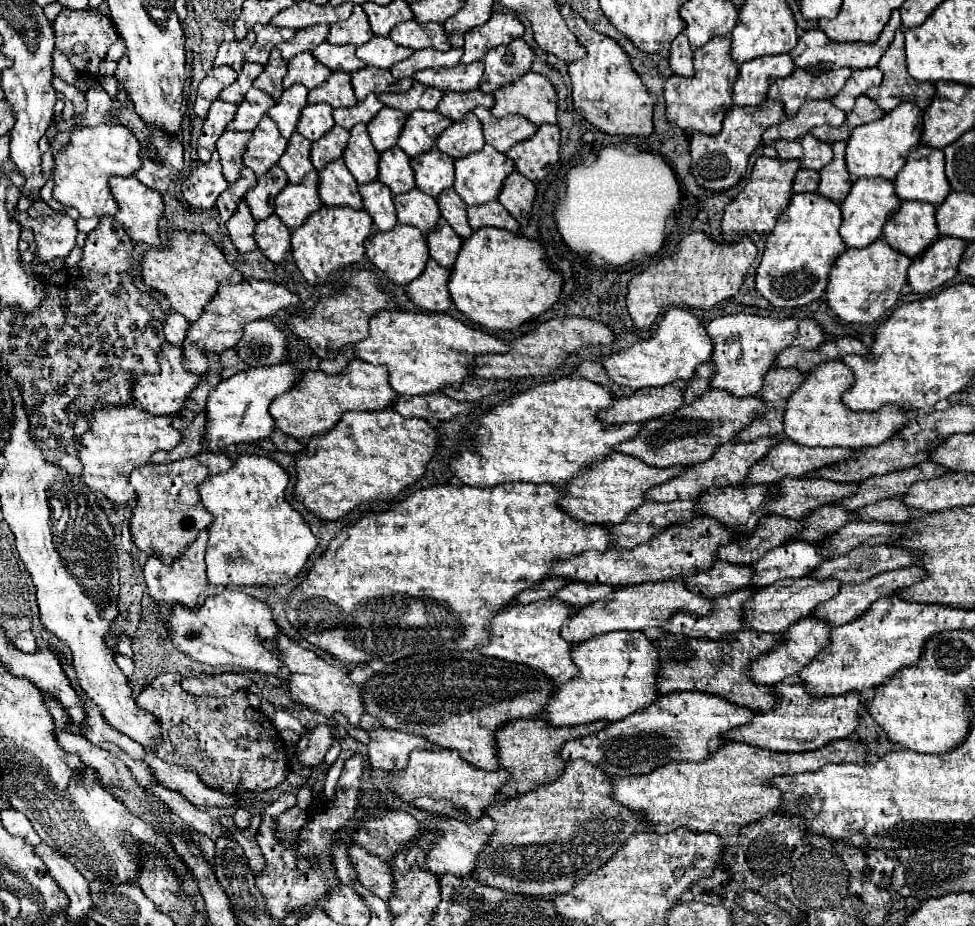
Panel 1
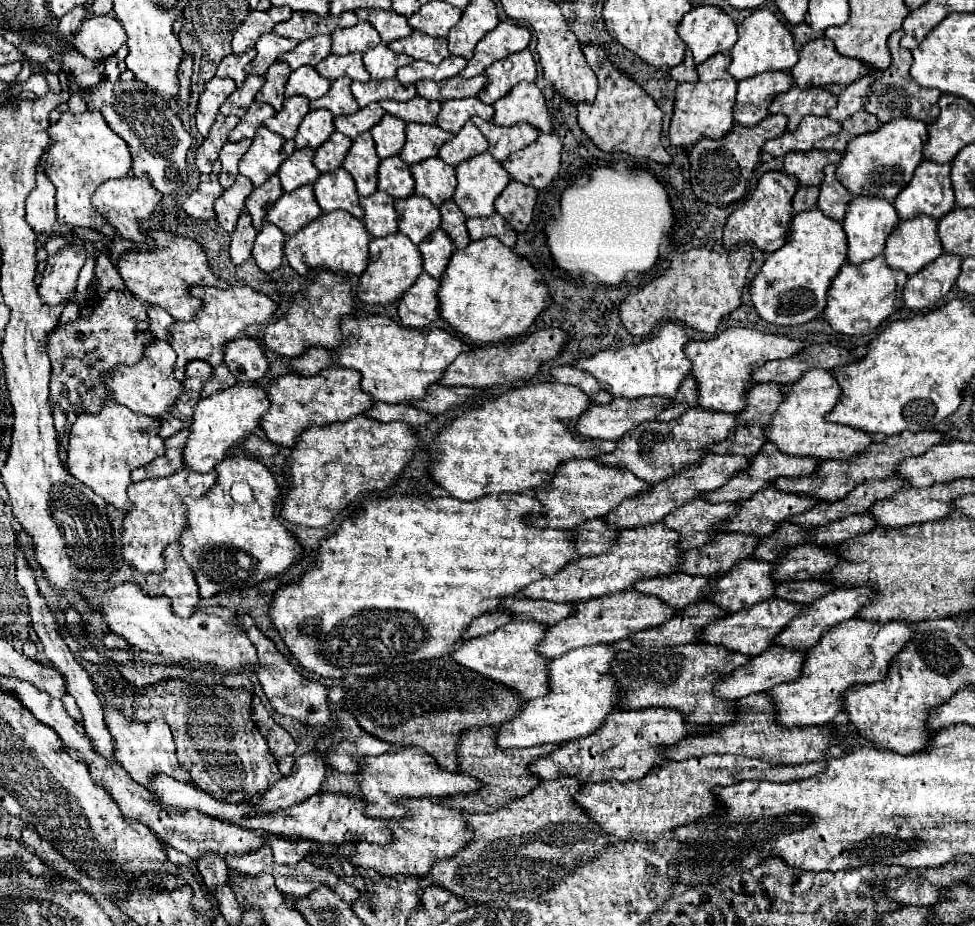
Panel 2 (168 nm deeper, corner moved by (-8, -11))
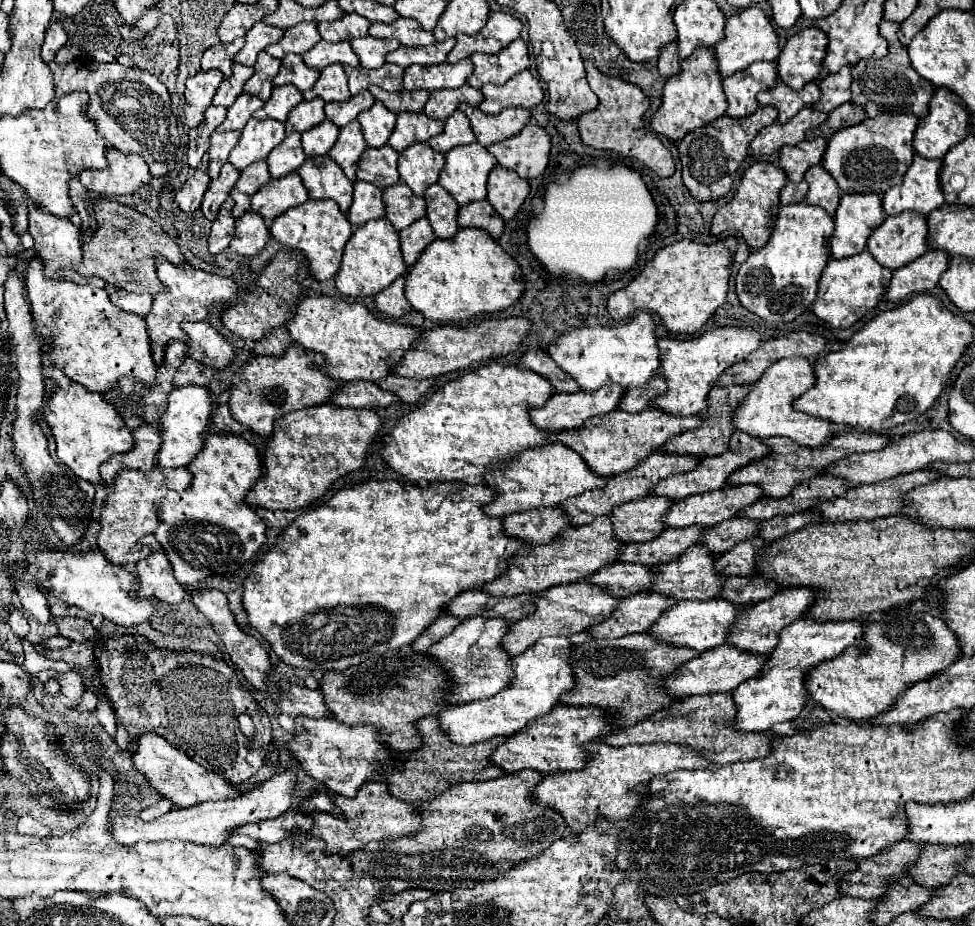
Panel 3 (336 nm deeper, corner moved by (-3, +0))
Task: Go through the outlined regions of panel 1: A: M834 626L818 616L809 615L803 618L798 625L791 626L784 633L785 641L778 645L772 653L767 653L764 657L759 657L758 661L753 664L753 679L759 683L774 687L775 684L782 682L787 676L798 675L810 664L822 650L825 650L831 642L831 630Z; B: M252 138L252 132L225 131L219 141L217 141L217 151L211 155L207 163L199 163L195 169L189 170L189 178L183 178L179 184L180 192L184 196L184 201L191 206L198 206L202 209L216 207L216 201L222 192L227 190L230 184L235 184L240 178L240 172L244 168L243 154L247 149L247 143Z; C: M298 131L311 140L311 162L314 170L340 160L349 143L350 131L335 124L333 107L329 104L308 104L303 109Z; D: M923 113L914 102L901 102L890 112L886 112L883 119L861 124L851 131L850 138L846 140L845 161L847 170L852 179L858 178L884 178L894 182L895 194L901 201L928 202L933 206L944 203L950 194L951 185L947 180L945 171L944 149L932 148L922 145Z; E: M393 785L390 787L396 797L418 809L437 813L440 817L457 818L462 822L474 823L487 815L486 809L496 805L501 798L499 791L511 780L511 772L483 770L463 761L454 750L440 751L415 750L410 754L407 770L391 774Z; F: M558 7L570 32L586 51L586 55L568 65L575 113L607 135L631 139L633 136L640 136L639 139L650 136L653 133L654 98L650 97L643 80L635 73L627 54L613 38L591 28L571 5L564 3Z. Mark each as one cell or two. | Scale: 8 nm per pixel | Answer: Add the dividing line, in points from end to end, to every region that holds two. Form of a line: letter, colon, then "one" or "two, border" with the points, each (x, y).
A: one
B: two, border (217, 151), (222, 175), (229, 184)
C: two, border (336, 125), (324, 135), (312, 143)
D: two, border (921, 145), (917, 146), (908, 155), (905, 164), (898, 172), (894, 181)
E: one
F: one

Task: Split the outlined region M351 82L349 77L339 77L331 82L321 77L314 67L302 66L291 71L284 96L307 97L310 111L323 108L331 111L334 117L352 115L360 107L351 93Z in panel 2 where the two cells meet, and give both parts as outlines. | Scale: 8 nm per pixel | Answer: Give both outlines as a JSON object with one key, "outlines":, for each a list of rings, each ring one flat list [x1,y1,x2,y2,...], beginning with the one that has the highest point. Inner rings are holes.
{"outlines":[[[302,66,291,71,287,84,285,85,284,96,289,98,295,95,303,95,307,100,320,99,329,92,331,81,317,73,314,67]],[[339,77,332,81,329,92,320,99,310,101,310,111,317,109,328,109,334,117,347,116,359,111,360,107,351,93,350,85,352,79]]]}

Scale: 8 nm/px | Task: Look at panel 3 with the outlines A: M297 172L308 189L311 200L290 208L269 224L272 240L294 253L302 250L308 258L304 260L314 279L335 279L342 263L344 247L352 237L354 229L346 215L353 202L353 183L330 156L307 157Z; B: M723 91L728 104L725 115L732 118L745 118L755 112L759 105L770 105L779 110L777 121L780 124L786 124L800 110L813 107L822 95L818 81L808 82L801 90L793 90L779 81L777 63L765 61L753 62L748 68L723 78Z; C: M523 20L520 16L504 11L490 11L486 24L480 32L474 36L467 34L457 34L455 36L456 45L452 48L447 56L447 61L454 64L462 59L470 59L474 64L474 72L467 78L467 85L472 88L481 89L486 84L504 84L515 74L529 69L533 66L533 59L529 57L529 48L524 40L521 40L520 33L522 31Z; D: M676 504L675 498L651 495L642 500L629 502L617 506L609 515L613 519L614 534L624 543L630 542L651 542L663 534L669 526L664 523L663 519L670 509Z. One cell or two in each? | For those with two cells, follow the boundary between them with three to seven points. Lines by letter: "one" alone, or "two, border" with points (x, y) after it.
A: two, border (311, 199), (332, 199), (345, 214)
B: two, border (778, 80), (774, 85), (762, 90), (756, 96), (759, 104)
C: two, border (518, 38), (510, 41), (497, 52), (475, 52), (470, 58)
D: one

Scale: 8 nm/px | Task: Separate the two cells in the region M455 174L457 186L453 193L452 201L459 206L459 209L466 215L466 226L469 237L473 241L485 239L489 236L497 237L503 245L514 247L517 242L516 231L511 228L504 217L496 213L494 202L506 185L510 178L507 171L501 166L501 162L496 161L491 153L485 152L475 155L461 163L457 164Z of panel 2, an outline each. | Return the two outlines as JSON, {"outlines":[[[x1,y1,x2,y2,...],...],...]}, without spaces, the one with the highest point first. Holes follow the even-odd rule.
{"outlines":[[[485,152,461,161,454,168,457,186,452,201,455,201,459,209,466,215,466,218,489,217,495,213,495,199,499,197,501,191,505,189,510,181,509,174,503,169,501,162,496,161,491,153]],[[496,212,489,217,466,218,466,226,473,241,492,236,497,237,507,247,514,247,517,242,516,231]]]}

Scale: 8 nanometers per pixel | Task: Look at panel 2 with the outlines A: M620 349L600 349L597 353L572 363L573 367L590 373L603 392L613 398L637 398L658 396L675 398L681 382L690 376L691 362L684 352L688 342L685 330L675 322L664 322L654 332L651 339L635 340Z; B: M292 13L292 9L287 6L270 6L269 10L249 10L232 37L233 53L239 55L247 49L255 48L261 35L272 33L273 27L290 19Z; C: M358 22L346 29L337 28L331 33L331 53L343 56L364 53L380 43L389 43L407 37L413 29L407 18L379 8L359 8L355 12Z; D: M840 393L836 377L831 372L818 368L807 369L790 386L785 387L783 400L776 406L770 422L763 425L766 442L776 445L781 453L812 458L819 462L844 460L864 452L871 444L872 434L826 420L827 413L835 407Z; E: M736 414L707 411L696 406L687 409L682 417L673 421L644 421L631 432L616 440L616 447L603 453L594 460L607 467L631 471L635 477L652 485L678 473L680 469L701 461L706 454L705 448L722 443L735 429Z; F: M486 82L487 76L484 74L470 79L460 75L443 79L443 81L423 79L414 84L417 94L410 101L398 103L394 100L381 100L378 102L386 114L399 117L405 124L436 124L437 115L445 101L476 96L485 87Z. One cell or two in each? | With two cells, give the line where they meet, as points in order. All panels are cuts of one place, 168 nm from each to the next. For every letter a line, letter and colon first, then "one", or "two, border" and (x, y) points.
A: one
B: one
C: two, border (358, 21), (366, 21), (378, 33), (382, 41)
D: one
E: one
F: two, border (416, 95), (418, 94), (429, 100), (437, 100), (441, 104)

